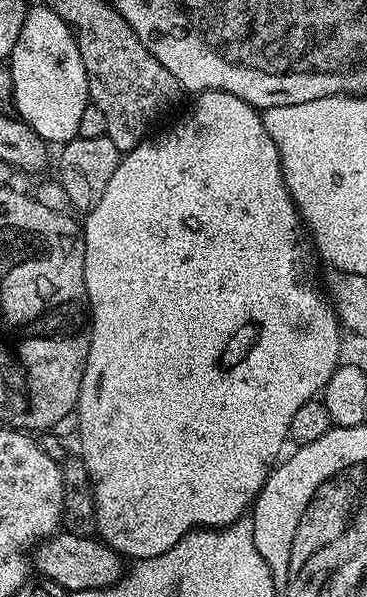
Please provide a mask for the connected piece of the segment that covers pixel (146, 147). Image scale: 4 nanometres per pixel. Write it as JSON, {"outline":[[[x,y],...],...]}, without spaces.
{"outline":[[[205,90],[194,95],[195,103],[188,108],[187,114],[179,118],[179,123],[172,130],[167,130],[164,134],[148,137],[139,143],[138,146],[126,151],[120,157],[117,172],[113,172],[113,180],[109,180],[109,188],[105,188],[105,196],[97,200],[97,204],[92,210],[86,211],[87,222],[82,223],[83,239],[85,240],[85,288],[87,289],[87,301],[89,303],[89,325],[91,328],[91,343],[89,344],[89,356],[83,369],[83,379],[81,380],[81,392],[79,393],[79,404],[77,407],[77,439],[79,438],[78,453],[83,459],[85,468],[91,477],[91,491],[95,497],[95,528],[94,533],[102,540],[106,546],[111,546],[118,554],[124,556],[161,556],[161,552],[169,552],[177,540],[181,540],[191,530],[196,528],[222,528],[232,526],[238,522],[252,509],[255,497],[261,492],[265,480],[271,475],[277,463],[280,461],[279,453],[283,450],[283,445],[288,445],[289,424],[293,416],[297,413],[297,408],[305,404],[311,398],[319,398],[323,389],[329,384],[329,376],[333,376],[335,369],[341,364],[339,358],[339,334],[341,335],[341,323],[335,316],[335,307],[325,297],[324,291],[307,282],[307,254],[303,251],[303,238],[295,229],[301,226],[299,210],[295,207],[295,202],[291,198],[291,193],[287,190],[287,185],[283,179],[283,169],[281,160],[277,152],[277,144],[273,144],[273,136],[265,132],[263,115],[256,107],[250,106],[245,100],[233,96],[229,92],[220,90]]]}

